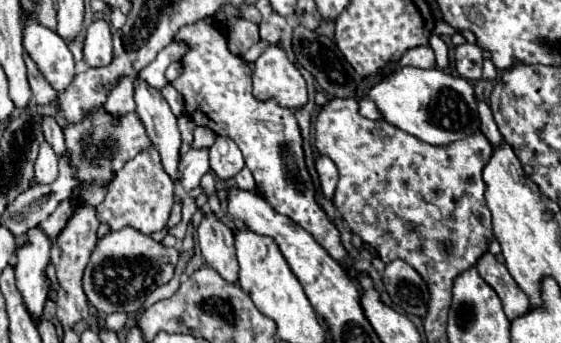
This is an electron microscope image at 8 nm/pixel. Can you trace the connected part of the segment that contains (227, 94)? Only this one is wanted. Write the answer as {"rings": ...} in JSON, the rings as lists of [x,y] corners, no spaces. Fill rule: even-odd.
{"rings":[[[213,17],[183,27],[177,33],[177,41],[191,45],[181,61],[183,73],[171,83],[183,95],[187,115],[193,117],[197,125],[209,127],[217,135],[227,135],[233,139],[239,145],[245,165],[251,169],[257,187],[265,193],[265,199],[271,203],[271,207],[309,231],[335,261],[339,261],[343,267],[349,267],[349,255],[341,245],[339,231],[327,219],[325,211],[315,203],[315,187],[305,167],[301,133],[293,111],[279,107],[275,101],[263,103],[253,97],[253,65],[229,53],[223,25]]]}

